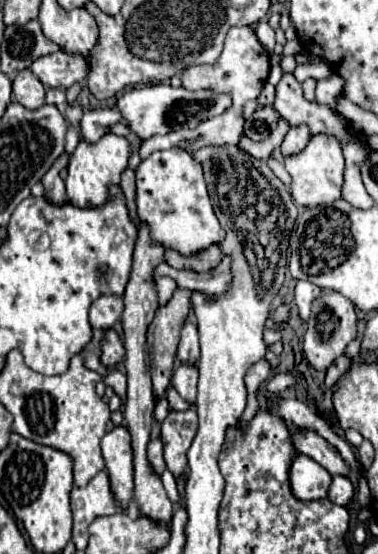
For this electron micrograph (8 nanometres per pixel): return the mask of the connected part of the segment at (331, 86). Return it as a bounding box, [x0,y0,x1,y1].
[315,73,344,109]

